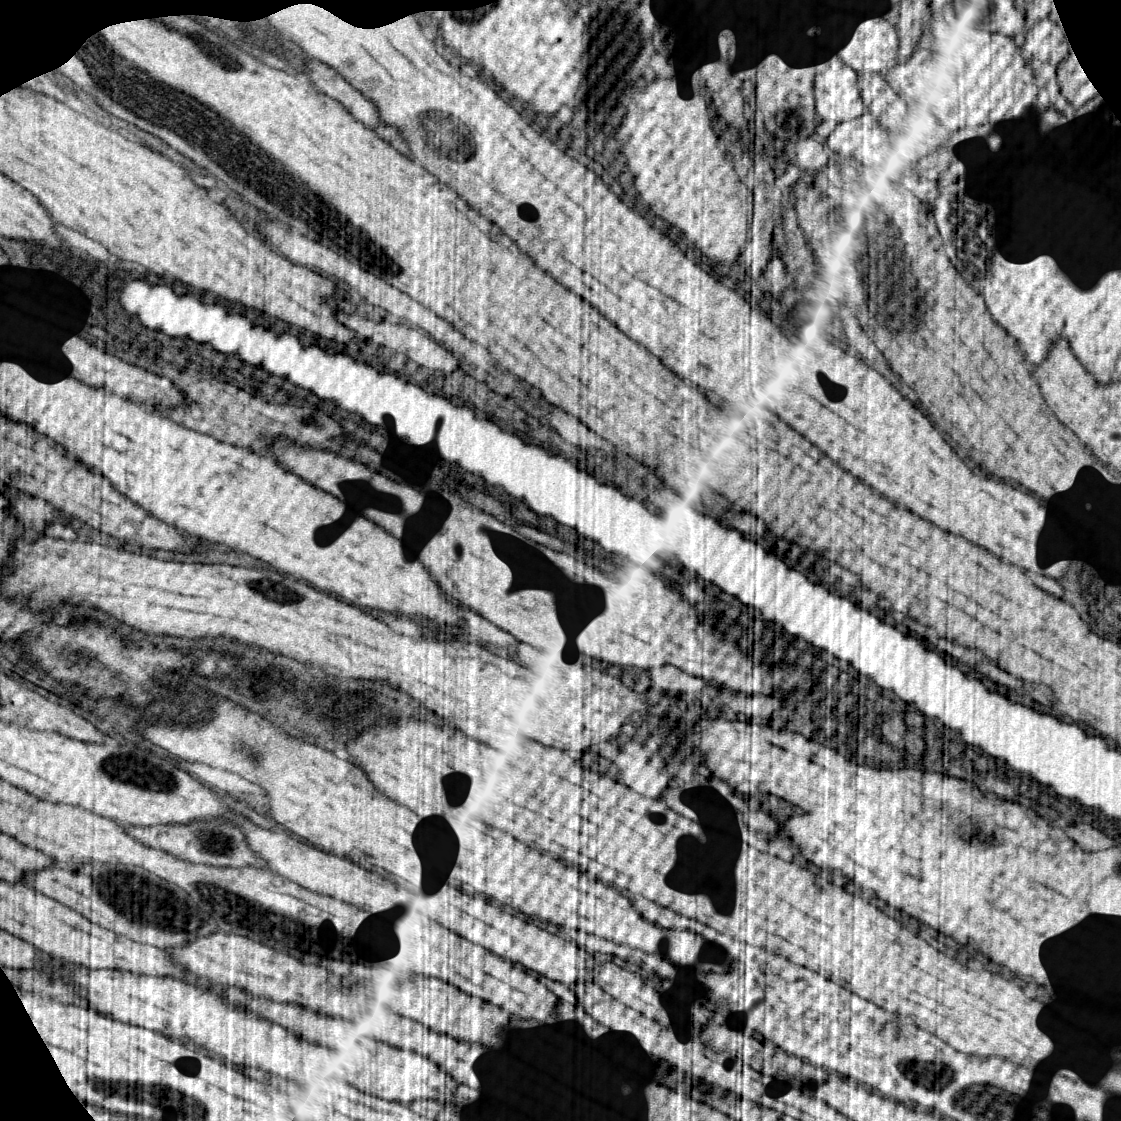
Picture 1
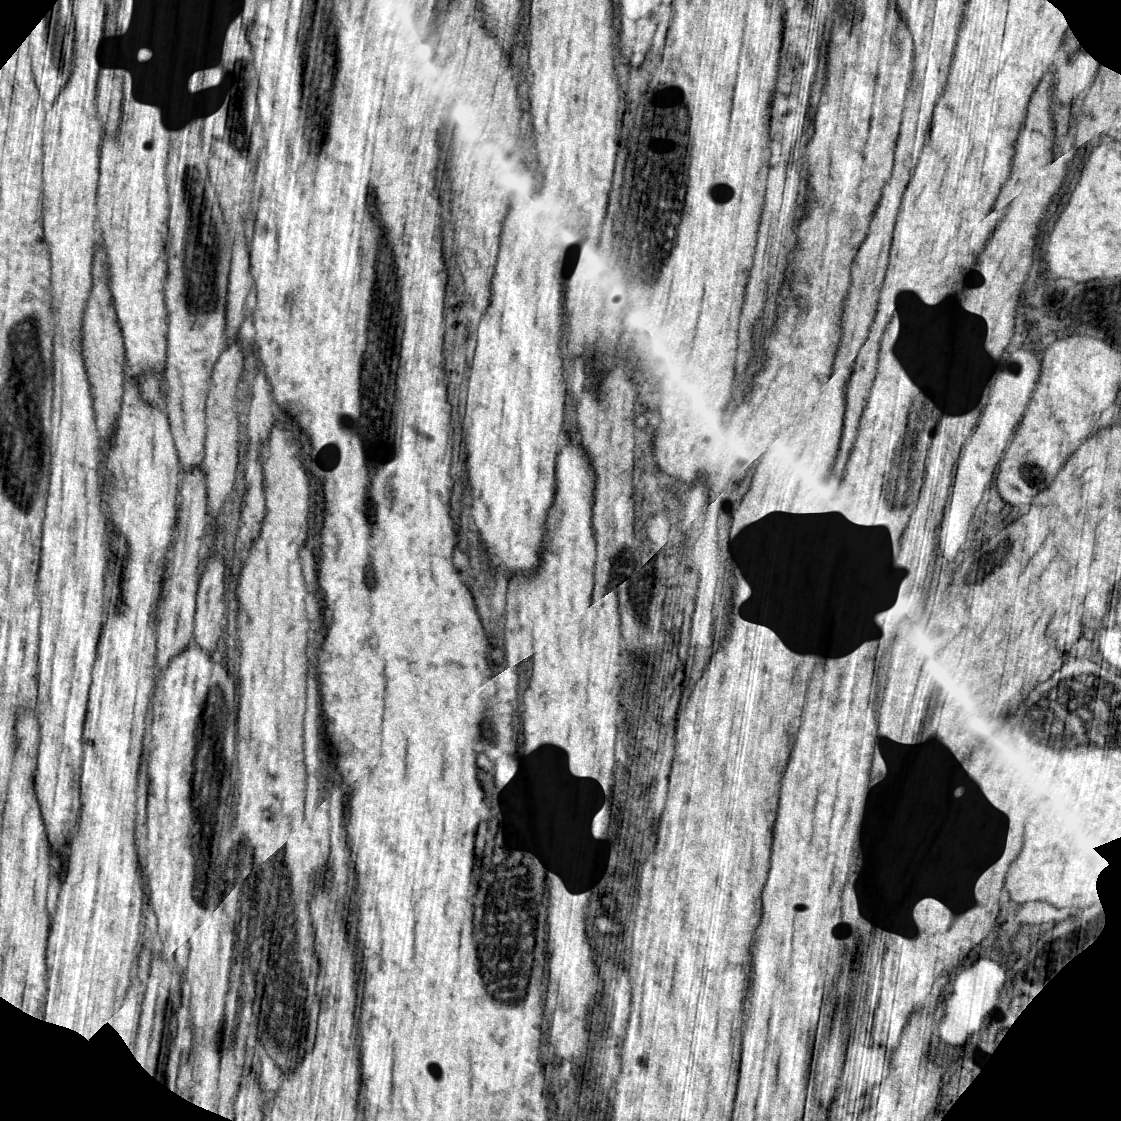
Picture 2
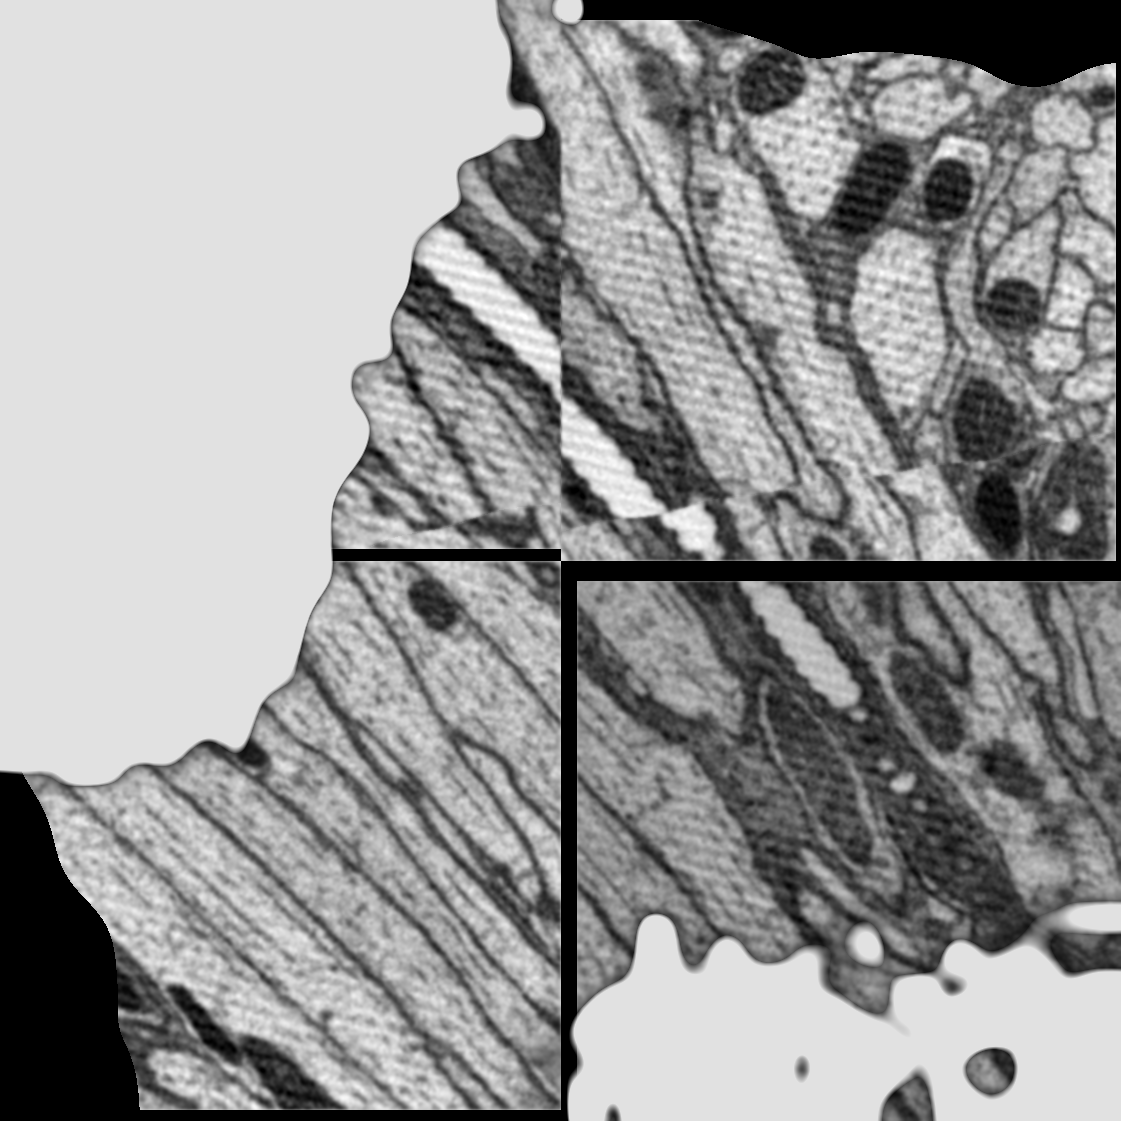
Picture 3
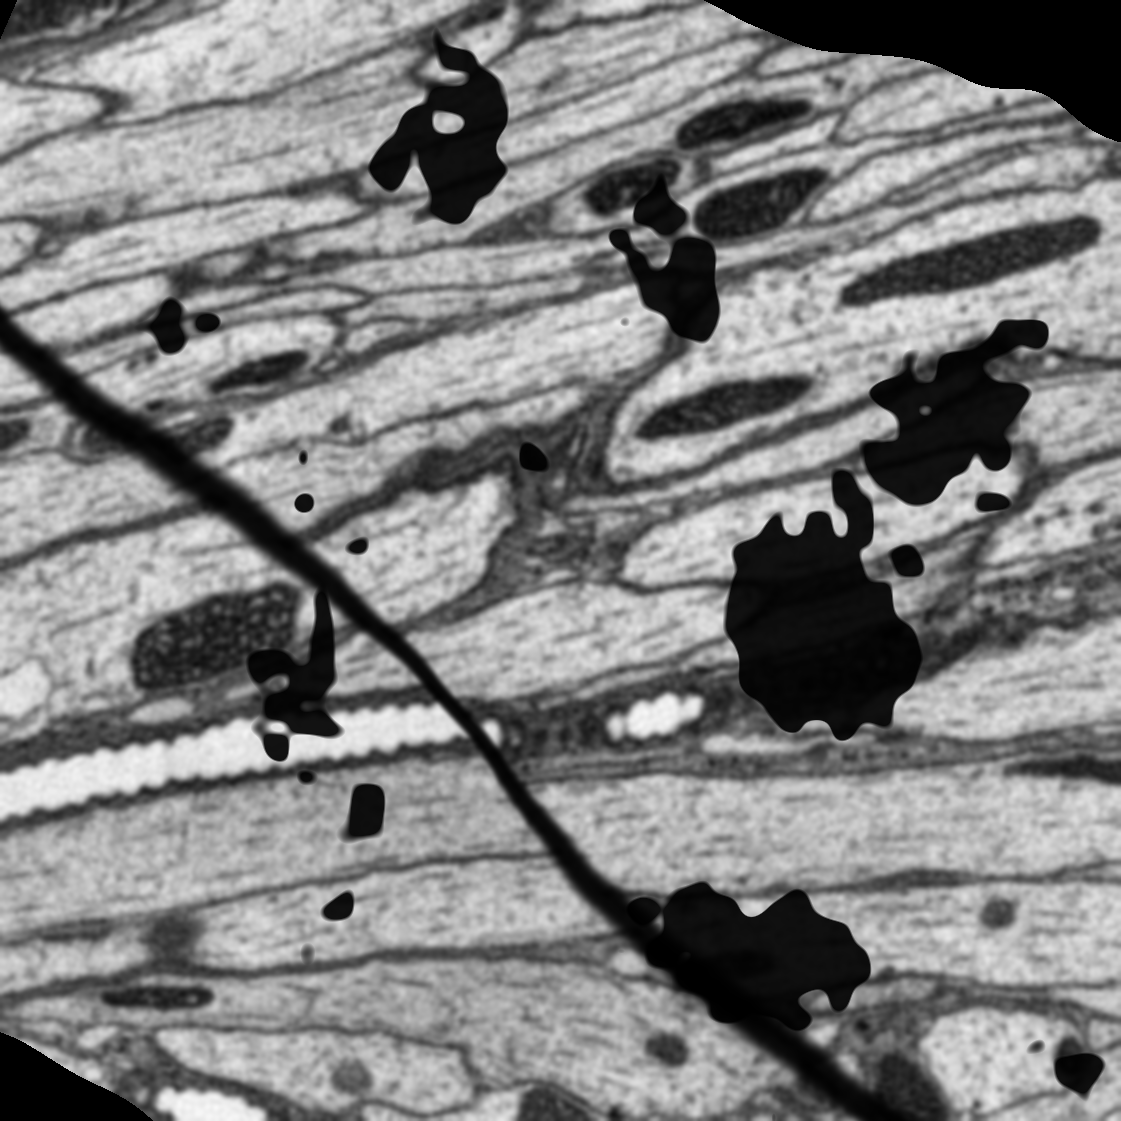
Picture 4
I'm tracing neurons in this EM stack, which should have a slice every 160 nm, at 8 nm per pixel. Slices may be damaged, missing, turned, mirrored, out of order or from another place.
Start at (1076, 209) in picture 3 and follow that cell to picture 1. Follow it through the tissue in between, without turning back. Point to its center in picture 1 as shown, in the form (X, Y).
(866, 46)

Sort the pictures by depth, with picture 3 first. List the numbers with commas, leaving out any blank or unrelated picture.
3, 1, 4, 2

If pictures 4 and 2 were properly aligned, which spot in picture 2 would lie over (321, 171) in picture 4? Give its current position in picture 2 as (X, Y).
(41, 682)

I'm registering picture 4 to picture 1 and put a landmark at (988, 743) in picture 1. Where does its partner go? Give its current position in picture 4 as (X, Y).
(209, 731)

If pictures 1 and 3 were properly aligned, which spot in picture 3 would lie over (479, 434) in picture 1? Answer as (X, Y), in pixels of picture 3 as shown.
(608, 460)

